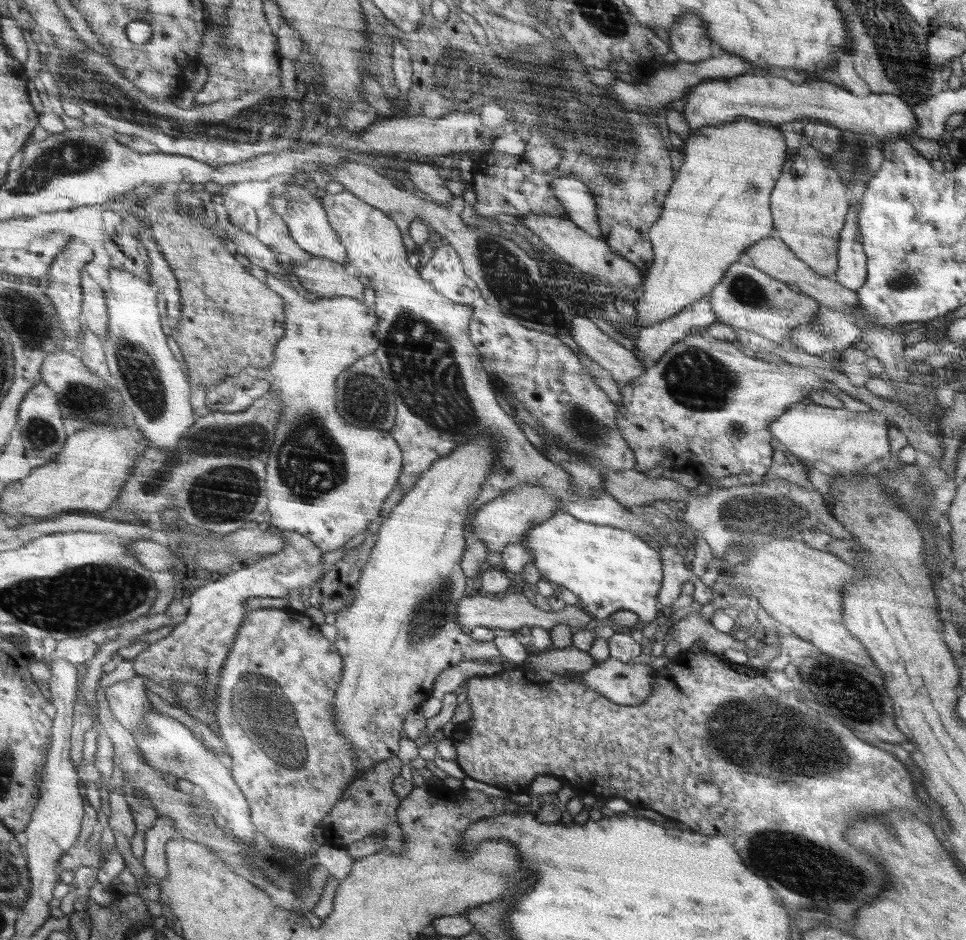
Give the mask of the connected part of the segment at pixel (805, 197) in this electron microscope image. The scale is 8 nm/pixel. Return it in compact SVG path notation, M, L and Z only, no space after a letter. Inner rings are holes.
M812 146L798 148L784 164L780 184L776 184L775 190L776 192L772 191L772 216L776 216L775 226L780 240L787 244L799 260L815 269L817 273L833 277L835 271L839 270L839 239L850 208L847 186L841 180L839 173L834 169L829 158L816 148Z

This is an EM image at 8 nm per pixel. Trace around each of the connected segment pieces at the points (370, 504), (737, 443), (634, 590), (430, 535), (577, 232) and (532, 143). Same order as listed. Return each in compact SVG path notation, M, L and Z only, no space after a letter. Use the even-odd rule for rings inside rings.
M266 272L266 284L271 289L275 289L284 298L287 316L287 332L284 334L284 338L280 339L278 346L276 346L274 361L267 368L274 376L270 391L274 392L274 398L280 400L280 410L282 410L279 426L275 434L275 442L271 446L270 458L267 460L266 469L267 497L269 498L267 509L270 512L270 524L280 530L302 534L302 536L318 545L322 552L332 552L332 550L338 550L355 536L364 536L364 532L368 532L368 528L372 528L372 521L380 520L380 512L383 512L384 503L387 502L388 496L391 496L392 492L400 487L399 479L400 475L403 474L405 455L403 454L403 449L390 436L389 431L360 428L359 425L352 425L348 421L344 421L344 417L340 416L340 412L336 411L336 378L346 371L348 367L352 367L352 364L362 359L363 356L372 355L376 348L379 347L379 343L382 342L382 338L379 336L379 318L376 316L375 310L366 306L364 302L350 297L317 298L310 301L307 296L298 293L289 283L274 278L270 272Z
M690 334L674 343L655 366L626 387L620 386L622 404L616 414L620 433L636 453L635 470L654 469L664 458L674 461L678 472L688 473L699 483L712 483L728 475L767 474L772 464L772 433L768 424L784 414L789 404L801 402L812 390L821 390L826 380L799 365L776 365L747 356L730 341L713 340L704 334Z
M565 509L556 510L551 518L526 532L520 543L528 545L532 551L530 564L534 565L542 578L558 588L566 588L578 597L578 608L584 608L592 619L605 623L605 620L618 610L631 610L639 616L641 623L650 623L658 614L656 596L662 584L662 564L658 552L641 538L623 529L602 524L590 524L577 520Z
M486 432L478 434L448 457L441 458L420 478L415 488L404 495L383 520L362 571L353 604L336 613L335 645L343 665L342 677L334 693L334 718L341 736L354 746L357 783L368 770L396 756L404 718L418 710L422 706L420 702L426 702L432 696L434 680L442 670L464 660L501 659L493 641L479 641L464 634L456 619L456 608L464 600L468 582L466 574L462 574L463 568L460 568L464 547L467 546L463 529L468 511L476 502L495 462L495 450L496 440L488 438Z
M528 214L528 216L518 216L517 218L523 226L537 234L546 246L552 248L558 257L572 267L590 273L605 283L611 296L617 295L634 299L632 290L642 284L643 274L626 258L614 253L604 237L591 237L568 217L554 218L554 216L544 216L544 214Z
M534 132L534 136L526 138L526 150L522 154L522 158L532 164L538 171L548 172L556 169L560 164L562 156L560 156L560 144L548 140L542 132Z

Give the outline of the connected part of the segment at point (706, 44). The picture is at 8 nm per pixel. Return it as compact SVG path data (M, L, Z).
M684 15L668 30L671 51L680 61L697 63L715 55L714 45L708 39L702 20L696 16Z

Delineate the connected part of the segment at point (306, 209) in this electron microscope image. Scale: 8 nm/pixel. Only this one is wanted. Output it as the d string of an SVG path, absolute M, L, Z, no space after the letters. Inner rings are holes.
M289 182L281 194L274 194L270 200L272 210L288 227L288 233L294 242L313 256L336 260L339 264L349 265L347 249L344 248L338 233L331 227L327 211L323 208L319 194L311 188L298 186L294 182Z

